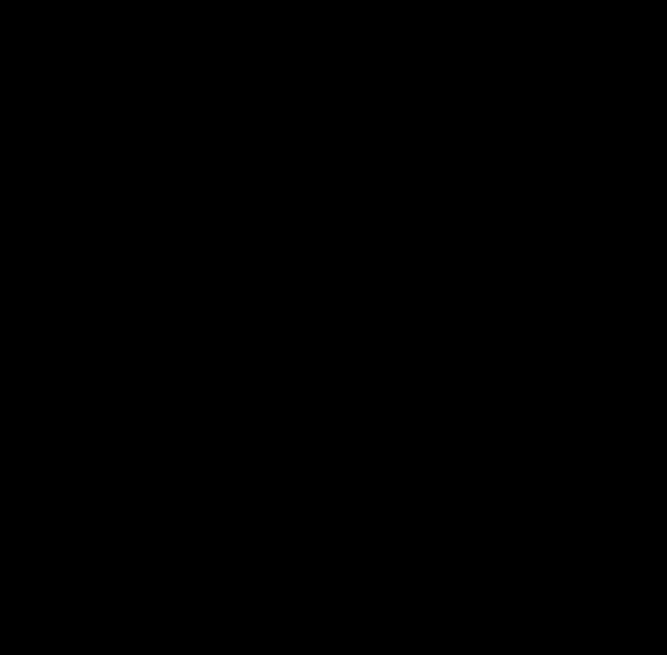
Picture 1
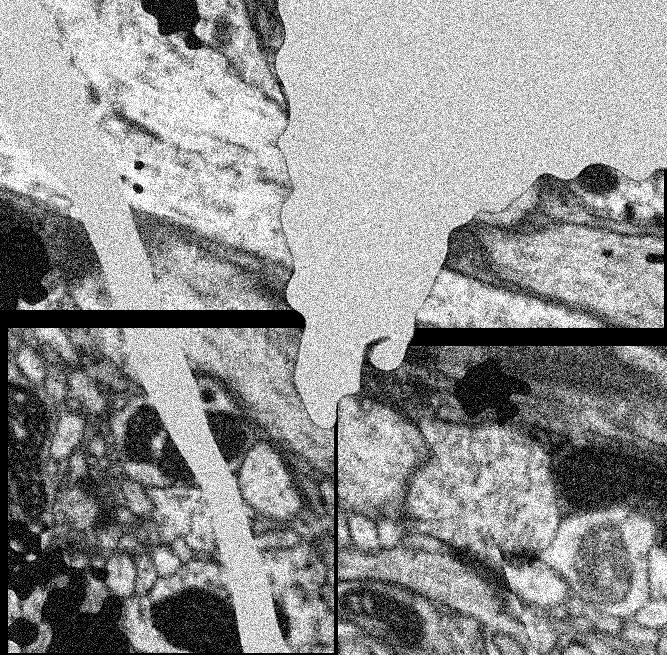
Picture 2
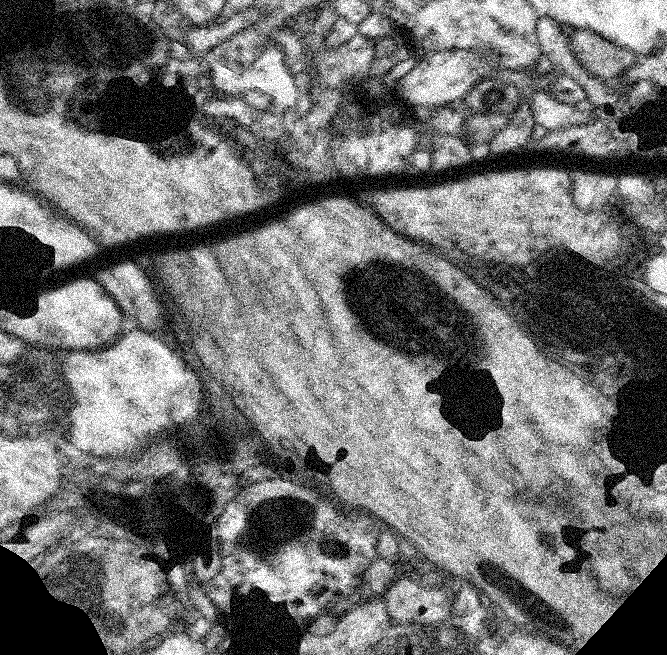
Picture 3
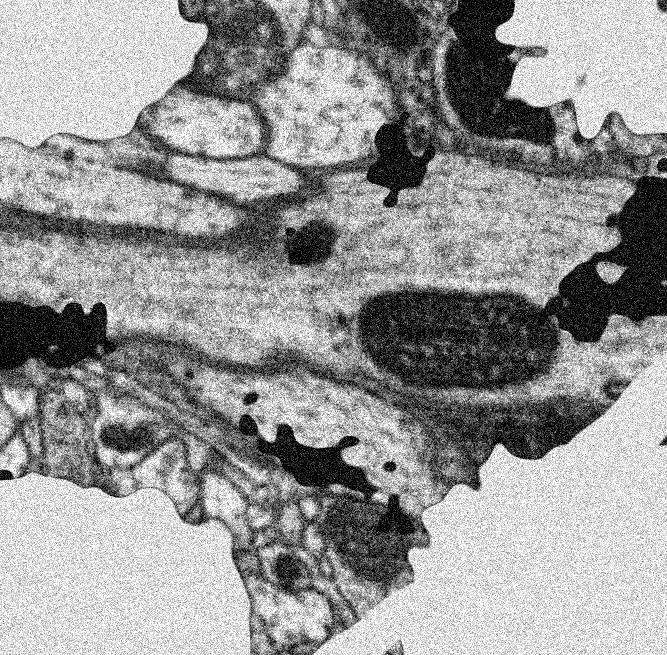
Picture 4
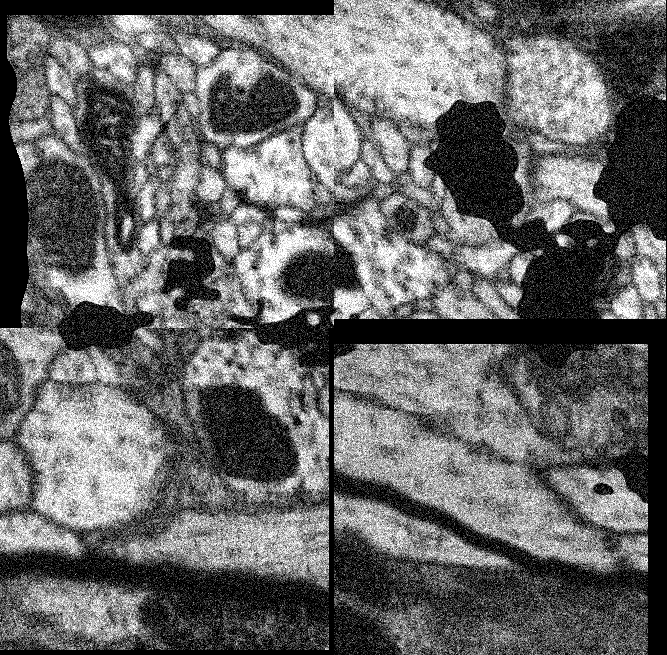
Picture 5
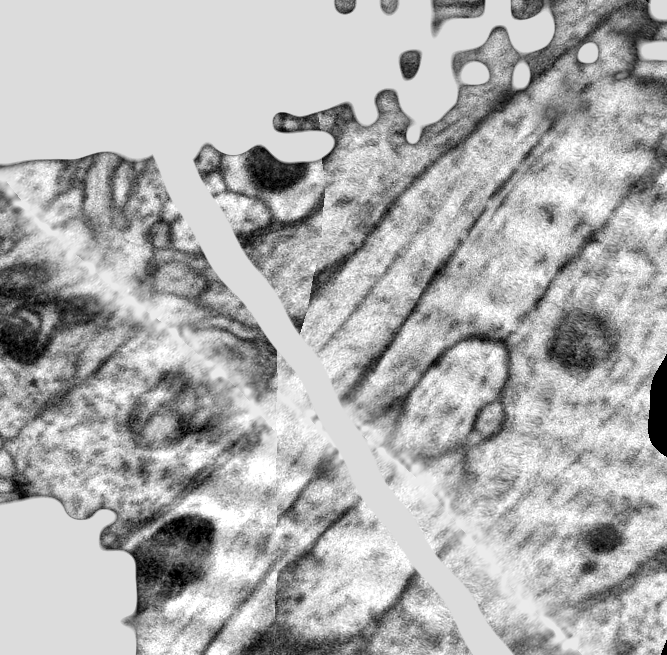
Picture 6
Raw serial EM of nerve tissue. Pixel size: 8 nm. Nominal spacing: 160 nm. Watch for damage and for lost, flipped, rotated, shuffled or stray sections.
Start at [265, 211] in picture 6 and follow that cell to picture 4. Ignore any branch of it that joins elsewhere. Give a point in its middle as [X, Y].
[224, 505]

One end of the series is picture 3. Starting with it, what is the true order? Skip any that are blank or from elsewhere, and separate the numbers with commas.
3, 4, 5, 2, 6

